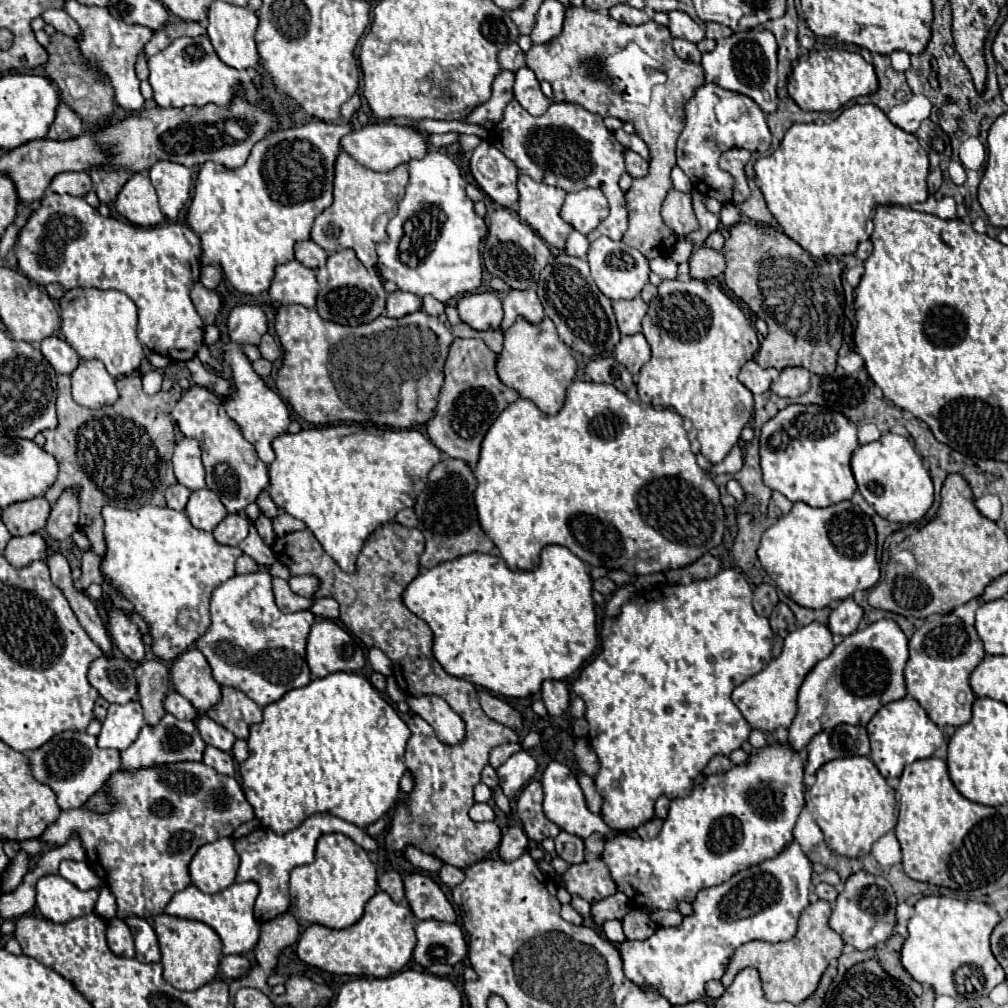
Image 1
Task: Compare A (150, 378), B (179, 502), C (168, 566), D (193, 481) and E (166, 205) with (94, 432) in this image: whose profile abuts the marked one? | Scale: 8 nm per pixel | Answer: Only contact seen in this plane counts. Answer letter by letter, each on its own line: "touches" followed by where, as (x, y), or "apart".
A: touches (144, 390)
B: touches (165, 491)
C: touches (123, 508)
D: touches (171, 461)
E: apart

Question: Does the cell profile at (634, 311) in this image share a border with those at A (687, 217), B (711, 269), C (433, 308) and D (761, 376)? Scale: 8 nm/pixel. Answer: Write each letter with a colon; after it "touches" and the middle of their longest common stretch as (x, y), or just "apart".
A: apart
B: apart
C: apart
D: apart

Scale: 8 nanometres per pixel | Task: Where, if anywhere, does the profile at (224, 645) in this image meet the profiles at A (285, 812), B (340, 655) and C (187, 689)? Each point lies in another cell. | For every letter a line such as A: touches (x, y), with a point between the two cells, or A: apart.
A: touches (286, 692)
B: touches (305, 650)
C: touches (208, 665)

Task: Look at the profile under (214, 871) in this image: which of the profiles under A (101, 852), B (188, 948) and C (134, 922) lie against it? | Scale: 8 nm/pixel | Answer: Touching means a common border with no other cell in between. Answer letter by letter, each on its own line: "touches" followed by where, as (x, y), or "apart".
A: touches (198, 849)
B: apart
C: apart

